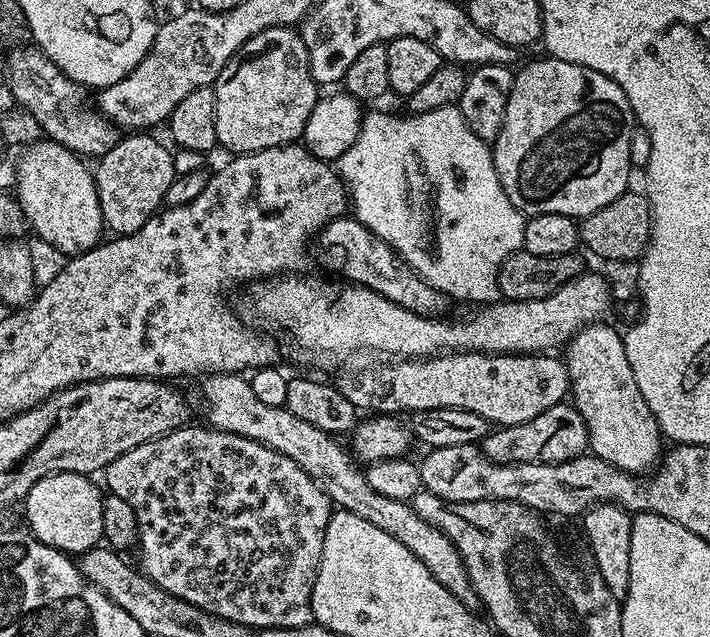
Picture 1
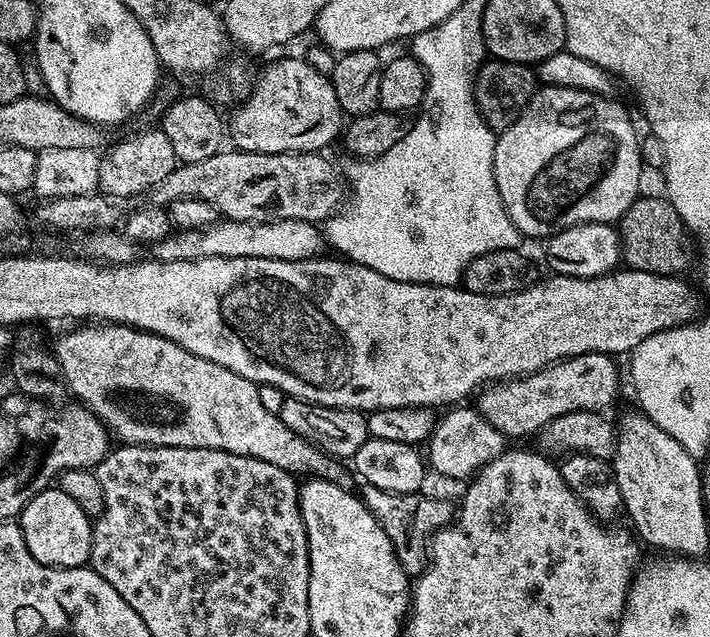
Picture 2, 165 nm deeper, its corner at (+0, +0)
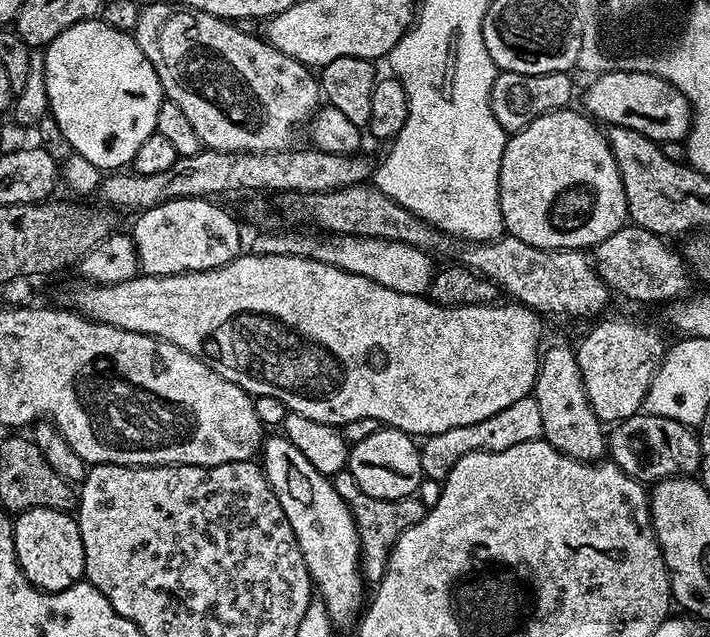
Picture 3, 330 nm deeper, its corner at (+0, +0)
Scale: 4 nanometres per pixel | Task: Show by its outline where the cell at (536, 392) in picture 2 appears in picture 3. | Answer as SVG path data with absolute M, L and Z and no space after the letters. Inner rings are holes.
M616 316L613 320L603 320L604 319L601 319L599 322L596 322L601 322L601 324L594 325L593 328L581 338L580 345L575 345L574 351L576 354L576 361L578 362L578 370L582 374L582 382L584 383L584 389L586 390L586 398L590 402L590 406L594 410L594 414L601 422L609 422L608 420L612 420L611 422L619 422L625 420L626 418L630 418L631 416L637 415L637 413L644 408L644 399L648 393L650 382L654 378L656 371L659 370L661 360L664 359L666 343L664 344L663 338L660 337L659 330L652 324L643 324L642 321L631 320L628 316Z

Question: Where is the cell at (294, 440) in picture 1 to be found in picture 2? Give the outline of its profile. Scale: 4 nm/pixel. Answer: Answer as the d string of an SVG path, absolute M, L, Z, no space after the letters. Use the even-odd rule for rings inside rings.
M96 322L91 326L76 326L73 332L68 332L61 338L57 344L54 344L56 360L60 364L60 375L64 377L64 382L69 393L72 392L77 396L79 403L83 407L89 408L90 411L99 418L108 429L113 437L116 436L121 445L125 444L149 444L151 448L161 448L162 446L182 446L183 448L213 448L214 450L226 450L230 454L242 454L250 458L258 458L262 462L270 462L270 466L278 466L282 470L293 474L301 474L308 478L319 478L322 480L343 481L344 468L339 459L335 456L329 456L328 453L316 448L306 438L302 438L298 434L294 434L294 430L286 427L286 422L280 420L279 415L270 410L266 410L266 406L262 406L262 402L258 398L257 385L251 384L246 378L242 378L242 374L234 374L234 370L226 370L226 366L218 366L214 362L210 362L206 358L198 358L198 354L190 354L190 350L186 350L182 346L178 346L174 342L170 342L166 338L155 335L150 332L141 332L140 329L131 327L123 322L118 324L110 324L107 322Z

